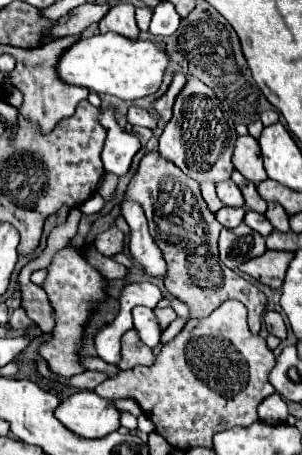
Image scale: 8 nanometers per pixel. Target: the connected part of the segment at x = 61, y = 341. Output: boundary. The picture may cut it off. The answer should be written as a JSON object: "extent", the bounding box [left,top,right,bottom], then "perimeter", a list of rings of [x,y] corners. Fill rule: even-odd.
{"extent":[40,246,104,376],"perimeter":[[[66,246],[54,256],[52,264],[48,266],[48,278],[44,280],[42,288],[46,290],[50,304],[56,312],[56,328],[52,332],[52,340],[40,346],[40,356],[48,360],[50,370],[56,374],[62,376],[80,374],[84,372],[84,368],[78,364],[78,342],[82,338],[82,324],[88,318],[86,312],[90,310],[90,306],[104,298],[102,276],[80,256],[78,250],[74,250],[74,246]]]}

